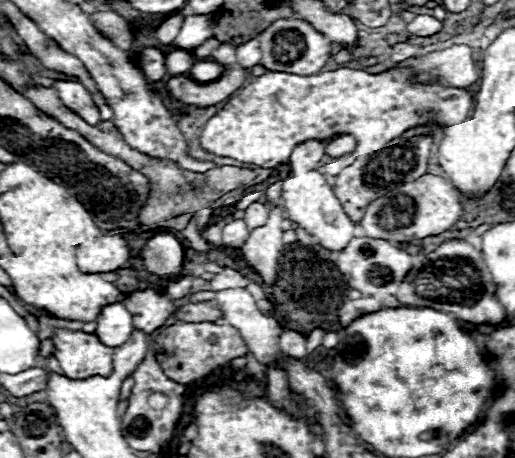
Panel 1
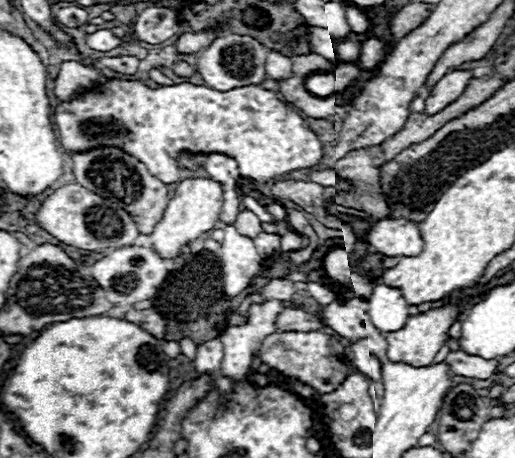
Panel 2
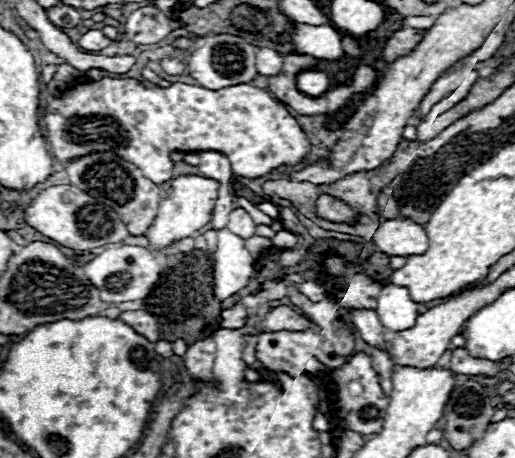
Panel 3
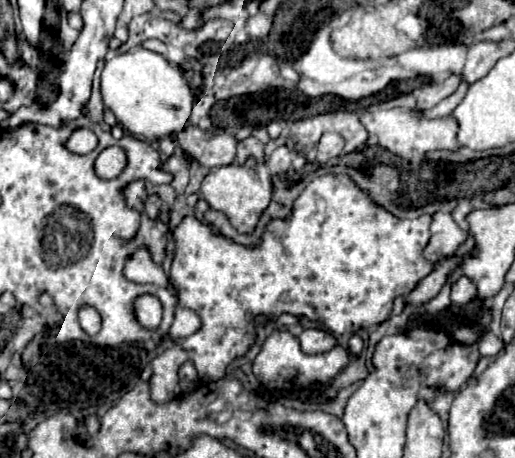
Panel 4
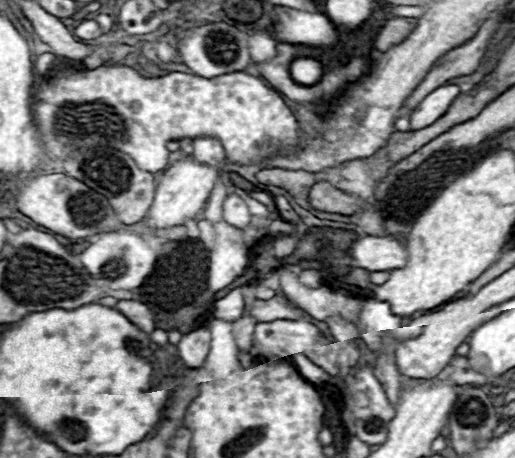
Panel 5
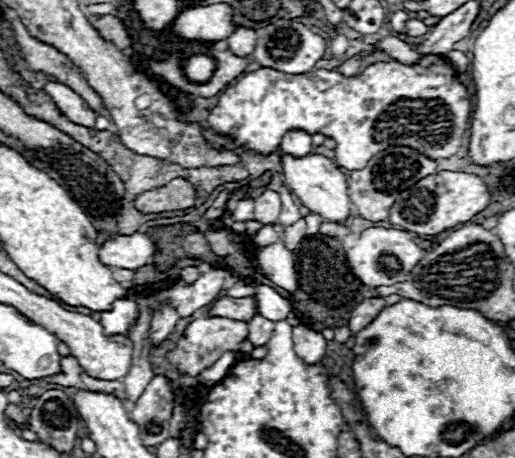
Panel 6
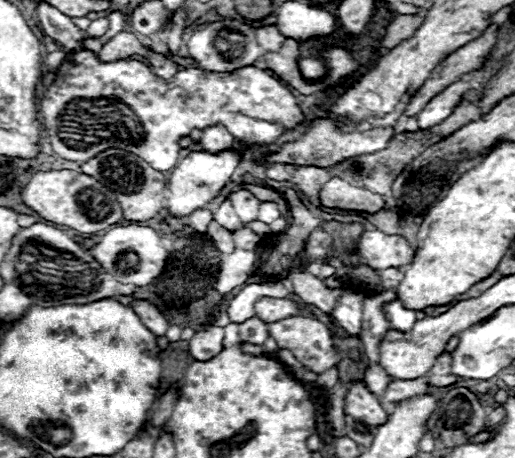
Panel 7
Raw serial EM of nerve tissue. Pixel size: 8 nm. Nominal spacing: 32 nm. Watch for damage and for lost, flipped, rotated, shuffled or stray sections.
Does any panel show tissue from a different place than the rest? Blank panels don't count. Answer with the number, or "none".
4

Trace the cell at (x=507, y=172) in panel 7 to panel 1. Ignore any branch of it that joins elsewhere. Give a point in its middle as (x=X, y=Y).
(x=43, y=224)

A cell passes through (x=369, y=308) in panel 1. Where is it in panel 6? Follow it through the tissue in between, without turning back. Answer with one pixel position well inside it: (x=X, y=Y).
(x=363, y=314)

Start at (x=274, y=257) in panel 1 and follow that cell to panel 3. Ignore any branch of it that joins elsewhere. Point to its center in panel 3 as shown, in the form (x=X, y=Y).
(x=233, y=266)

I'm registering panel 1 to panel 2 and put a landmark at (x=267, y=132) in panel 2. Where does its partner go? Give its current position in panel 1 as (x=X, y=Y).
(x=261, y=116)

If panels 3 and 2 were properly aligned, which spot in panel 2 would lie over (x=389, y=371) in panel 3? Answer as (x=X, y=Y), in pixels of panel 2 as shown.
(x=381, y=371)

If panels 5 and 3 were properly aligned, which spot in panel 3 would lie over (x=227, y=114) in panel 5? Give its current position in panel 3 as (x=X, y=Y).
(x=232, y=125)

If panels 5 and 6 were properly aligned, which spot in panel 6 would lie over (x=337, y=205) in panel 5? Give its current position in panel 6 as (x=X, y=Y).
(x=165, y=203)

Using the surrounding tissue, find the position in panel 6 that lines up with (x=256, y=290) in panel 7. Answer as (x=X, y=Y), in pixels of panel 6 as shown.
(x=258, y=290)

